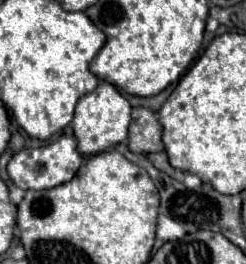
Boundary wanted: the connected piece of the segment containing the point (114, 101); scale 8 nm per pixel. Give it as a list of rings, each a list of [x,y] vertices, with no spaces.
[[[100,81],[92,93],[84,95],[78,101],[76,111],[74,111],[72,129],[76,135],[76,141],[78,141],[78,151],[82,155],[94,155],[112,145],[126,141],[128,125],[130,125],[130,111],[132,111],[132,107],[125,96],[112,83]]]

